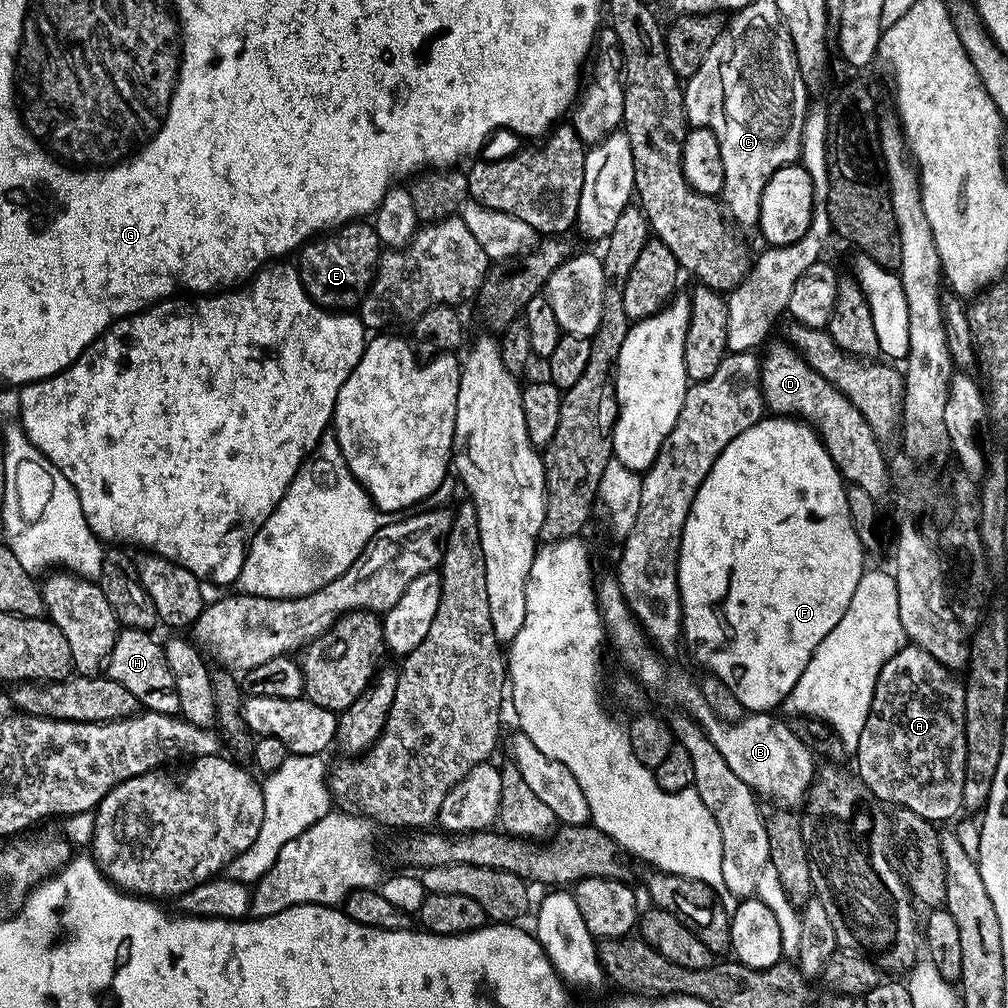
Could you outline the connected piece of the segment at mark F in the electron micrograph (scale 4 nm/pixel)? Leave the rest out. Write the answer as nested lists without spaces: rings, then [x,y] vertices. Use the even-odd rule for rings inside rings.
[[[773,415],[762,418],[754,426],[747,428],[738,438],[718,454],[710,474],[702,482],[694,502],[690,506],[690,514],[686,518],[686,526],[680,539],[680,561],[676,563],[676,573],[680,583],[680,597],[684,607],[684,640],[686,648],[692,651],[692,656],[700,664],[705,664],[711,675],[717,676],[742,702],[749,713],[772,712],[783,705],[788,699],[790,690],[798,682],[802,670],[810,662],[814,650],[838,626],[838,618],[846,614],[846,606],[850,606],[850,598],[854,598],[854,589],[866,570],[866,553],[860,545],[858,534],[854,534],[854,526],[850,522],[850,506],[848,505],[848,490],[846,481],[834,466],[830,454],[824,448],[816,431],[799,418]]]

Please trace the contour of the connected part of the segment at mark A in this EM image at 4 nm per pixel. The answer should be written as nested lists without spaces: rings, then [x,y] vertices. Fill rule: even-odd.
[[[911,642],[905,643],[878,674],[874,698],[866,726],[862,726],[862,738],[858,738],[854,760],[855,775],[885,805],[914,810],[914,814],[933,822],[948,820],[962,812],[962,786],[966,778],[966,726],[964,685],[957,673],[947,668],[934,654]]]

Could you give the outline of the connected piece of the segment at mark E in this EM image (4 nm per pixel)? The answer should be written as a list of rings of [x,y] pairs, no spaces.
[[[357,218],[303,244],[298,249],[294,267],[300,274],[306,294],[317,306],[329,310],[352,310],[359,305],[372,285],[372,274],[380,261],[381,251],[382,245],[375,227]]]

